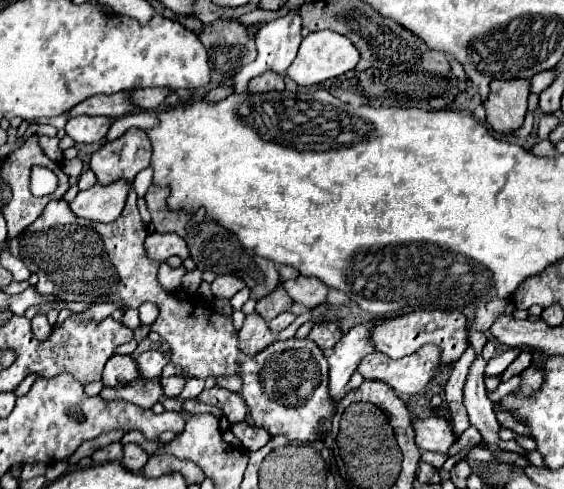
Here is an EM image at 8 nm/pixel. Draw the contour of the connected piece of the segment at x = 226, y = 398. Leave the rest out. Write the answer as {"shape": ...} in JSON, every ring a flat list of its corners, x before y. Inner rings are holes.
{"shape":[[213,387,213,389,205,389,199,399,203,403,209,403,209,405,215,405,219,407,227,419,231,423,237,423,237,421,245,421,245,415,247,415,247,405,245,405,245,399,239,395,239,393,233,393,233,391,227,391,223,387]]}

